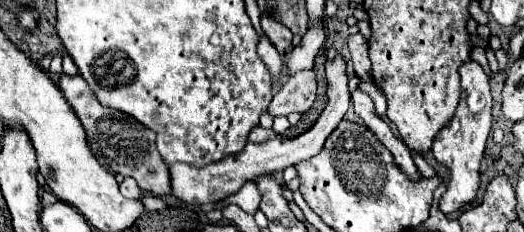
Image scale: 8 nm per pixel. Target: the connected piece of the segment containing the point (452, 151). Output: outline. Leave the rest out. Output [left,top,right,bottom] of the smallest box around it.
[431,61,493,213]

